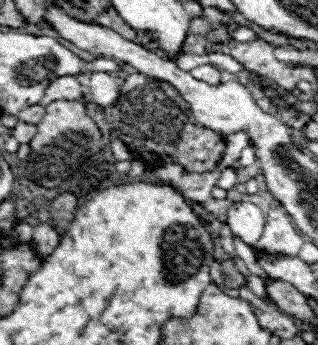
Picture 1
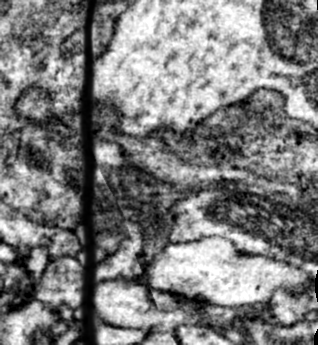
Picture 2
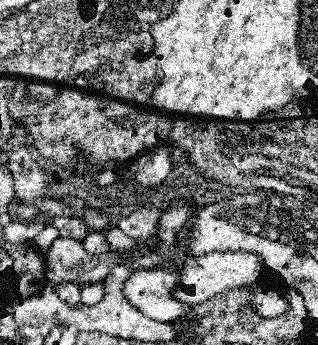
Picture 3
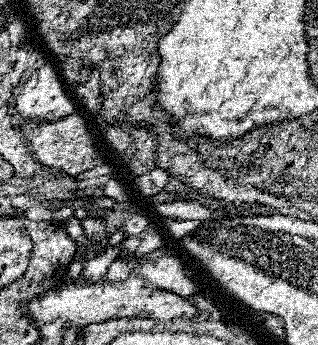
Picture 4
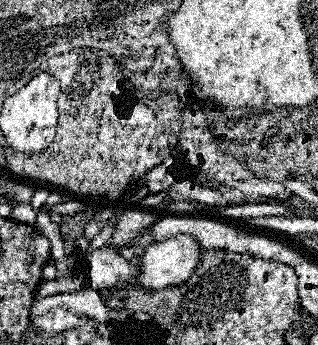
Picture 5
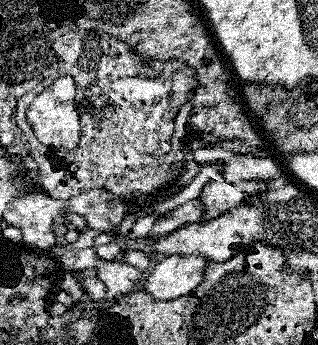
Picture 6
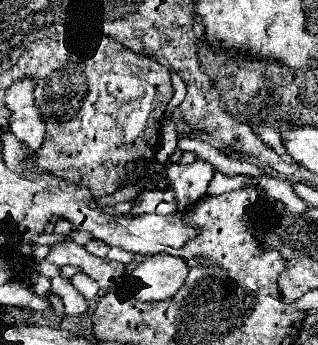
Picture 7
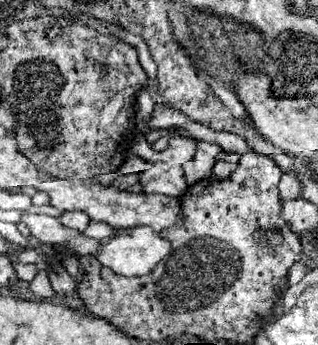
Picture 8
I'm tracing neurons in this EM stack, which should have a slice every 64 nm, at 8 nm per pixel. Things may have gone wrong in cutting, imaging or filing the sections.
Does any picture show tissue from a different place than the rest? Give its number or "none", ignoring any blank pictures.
1

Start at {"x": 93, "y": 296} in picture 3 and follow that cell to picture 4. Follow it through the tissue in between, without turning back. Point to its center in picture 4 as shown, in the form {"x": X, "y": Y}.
{"x": 117, "y": 273}

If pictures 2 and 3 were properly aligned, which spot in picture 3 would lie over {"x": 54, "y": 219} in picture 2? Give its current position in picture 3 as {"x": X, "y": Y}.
{"x": 62, "y": 204}

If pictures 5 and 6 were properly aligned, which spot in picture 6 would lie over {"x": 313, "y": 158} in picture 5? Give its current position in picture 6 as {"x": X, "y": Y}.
{"x": 299, "y": 149}

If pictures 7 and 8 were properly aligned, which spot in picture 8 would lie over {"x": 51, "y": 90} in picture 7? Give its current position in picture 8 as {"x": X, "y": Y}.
{"x": 26, "y": 79}

